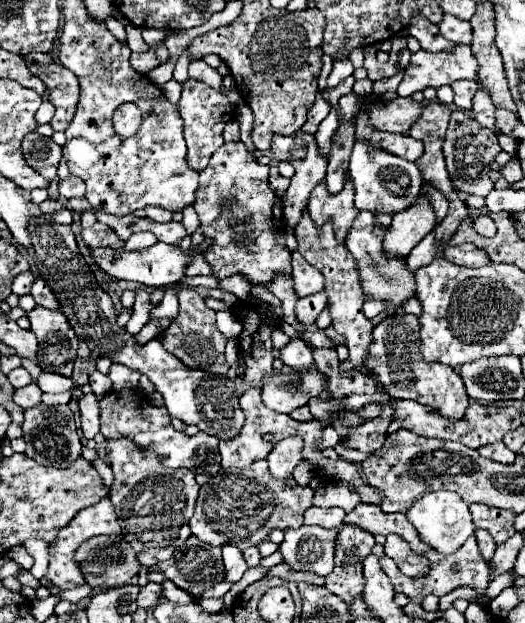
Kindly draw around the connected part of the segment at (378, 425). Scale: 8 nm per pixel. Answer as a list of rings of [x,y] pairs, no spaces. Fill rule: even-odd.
[[[381,402],[381,406],[383,406],[383,412],[379,418],[365,420],[363,424],[349,428],[349,436],[341,440],[341,444],[345,448],[357,448],[357,450],[367,452],[367,454],[381,448],[381,444],[385,442],[385,436],[387,436],[387,428],[389,428],[391,418],[393,418],[389,404]]]

